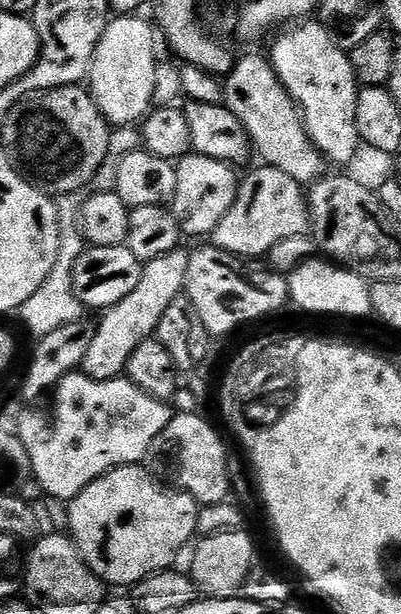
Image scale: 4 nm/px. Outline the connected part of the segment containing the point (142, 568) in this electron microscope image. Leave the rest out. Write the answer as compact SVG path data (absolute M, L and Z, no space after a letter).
M146 466L114 467L112 471L94 479L76 499L70 500L67 523L71 526L70 538L75 540L84 561L104 584L130 589L143 579L168 570L183 551L187 542L196 538L195 526L199 520L200 504L189 493L168 489L160 483Z

